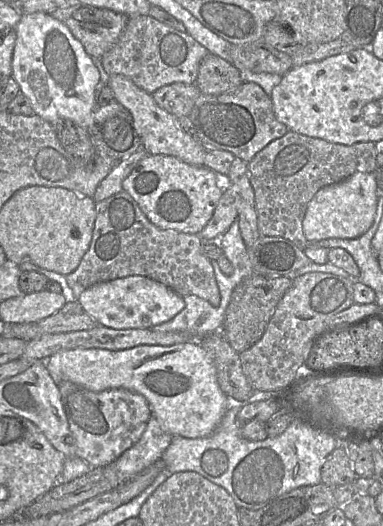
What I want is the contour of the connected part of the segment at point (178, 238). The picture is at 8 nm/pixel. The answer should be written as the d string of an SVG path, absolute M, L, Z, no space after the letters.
M121 191L96 203L96 218L89 249L79 266L65 278L77 301L80 294L94 284L131 275L152 278L181 296L196 295L213 306L220 303L214 269L211 261L202 252L202 242L198 234L157 227L146 217L137 202L126 191Z

